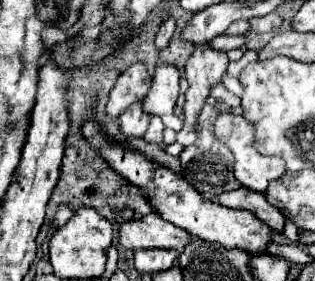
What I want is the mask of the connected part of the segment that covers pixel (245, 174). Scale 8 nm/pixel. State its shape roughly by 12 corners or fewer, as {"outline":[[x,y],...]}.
{"outline":[[220,113],[214,133],[234,155],[234,177],[264,193],[286,167],[254,149],[254,127]]}

